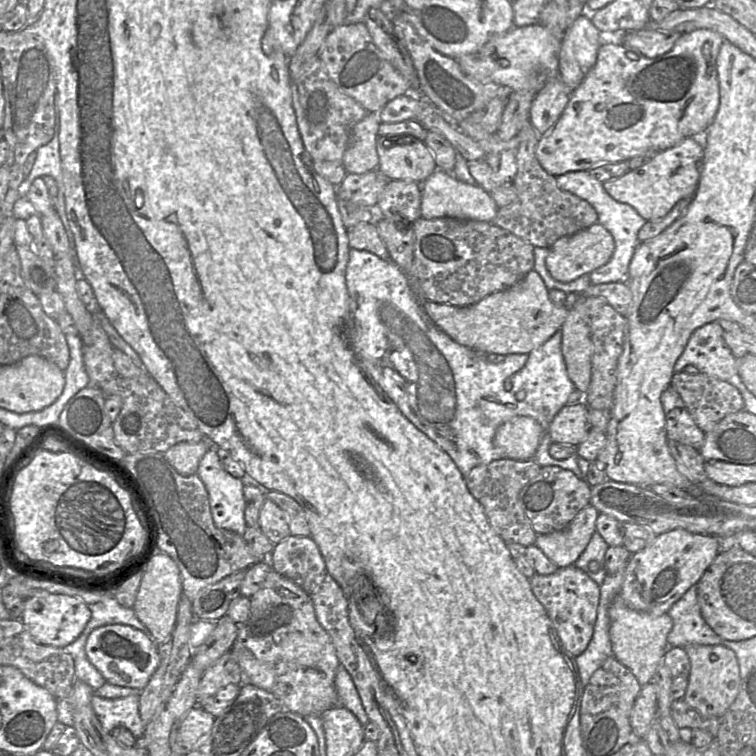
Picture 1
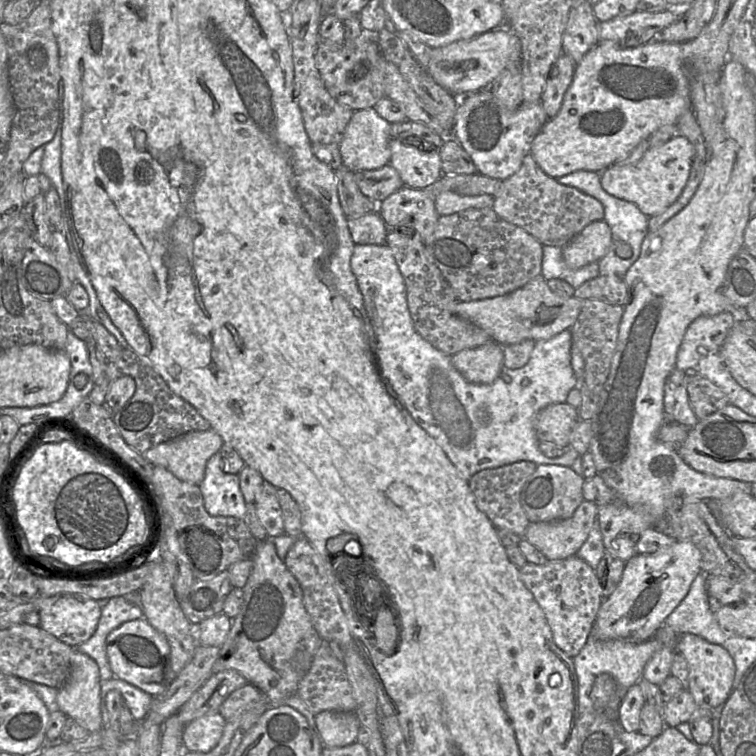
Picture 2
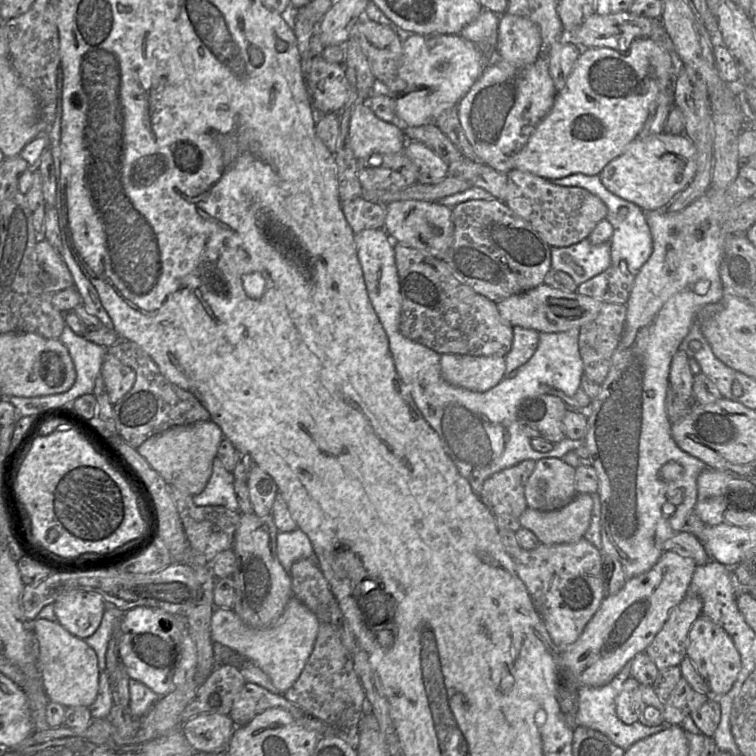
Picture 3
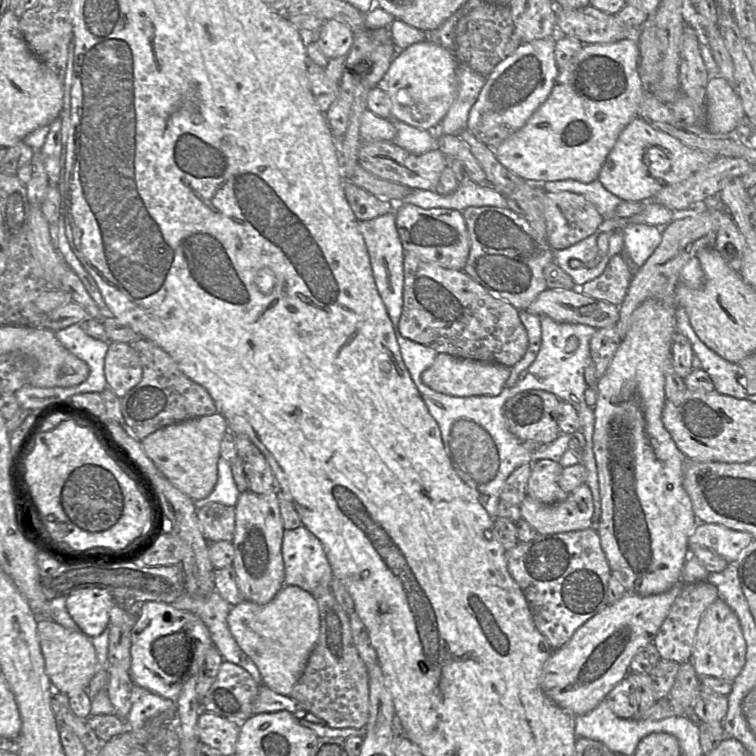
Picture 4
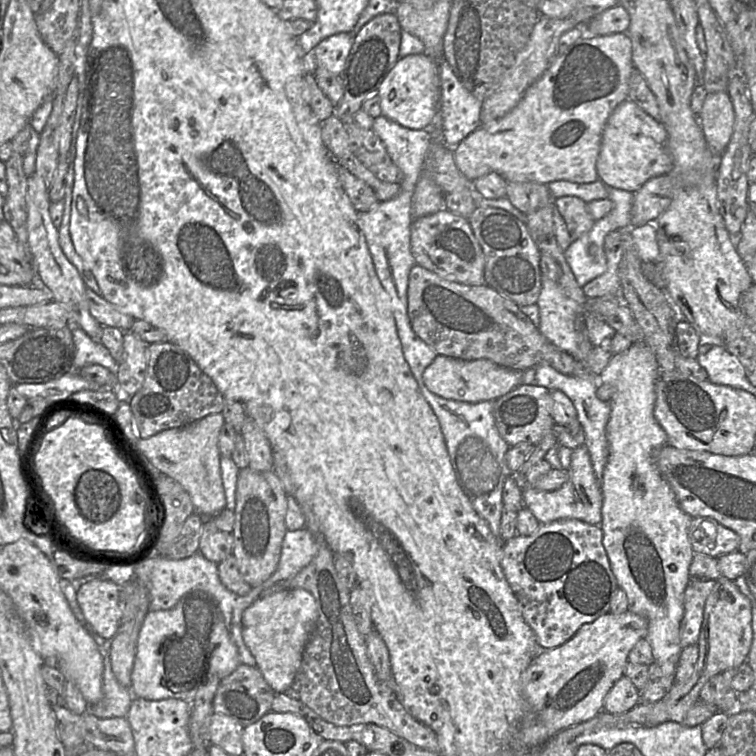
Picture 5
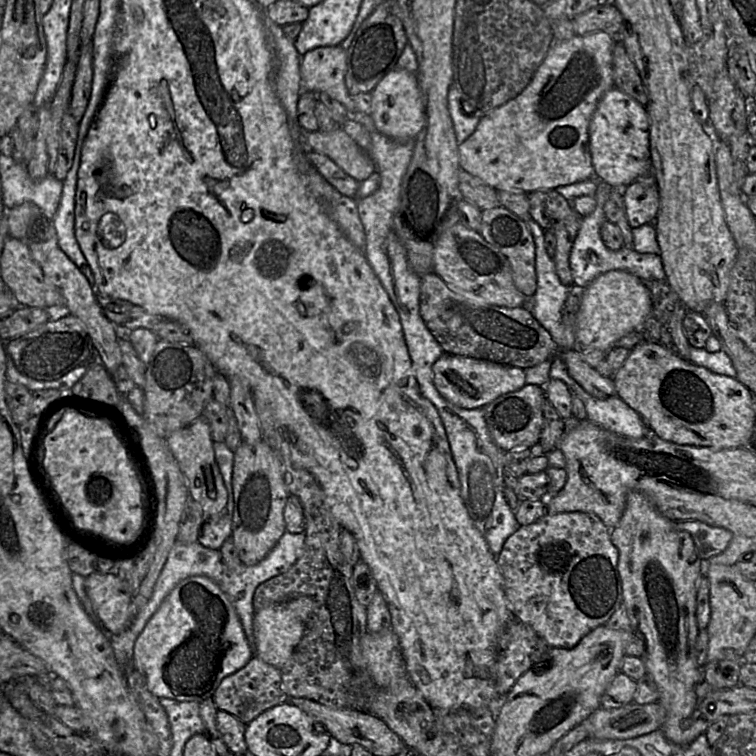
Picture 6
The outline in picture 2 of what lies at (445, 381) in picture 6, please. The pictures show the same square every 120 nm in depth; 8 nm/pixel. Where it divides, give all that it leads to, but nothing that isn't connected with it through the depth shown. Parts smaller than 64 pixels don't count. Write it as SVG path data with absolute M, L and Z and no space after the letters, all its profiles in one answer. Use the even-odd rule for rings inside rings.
M490 341L452 355L451 362L468 382L491 384L501 375L504 362L503 346Z

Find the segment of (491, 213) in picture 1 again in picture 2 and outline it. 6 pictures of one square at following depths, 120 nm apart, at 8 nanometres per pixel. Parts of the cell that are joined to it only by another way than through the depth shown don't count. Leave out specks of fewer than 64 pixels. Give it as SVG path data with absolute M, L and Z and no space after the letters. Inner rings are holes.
M445 191L434 198L439 216L454 214L469 208L493 208L494 196L488 194L462 195L455 191Z

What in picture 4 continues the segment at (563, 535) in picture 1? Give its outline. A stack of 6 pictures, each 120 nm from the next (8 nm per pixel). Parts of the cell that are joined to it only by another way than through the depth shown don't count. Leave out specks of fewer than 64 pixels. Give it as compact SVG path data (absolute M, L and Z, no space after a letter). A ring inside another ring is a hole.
M586 483L560 503L549 505L526 495L519 506L521 517L541 535L591 528L594 505Z

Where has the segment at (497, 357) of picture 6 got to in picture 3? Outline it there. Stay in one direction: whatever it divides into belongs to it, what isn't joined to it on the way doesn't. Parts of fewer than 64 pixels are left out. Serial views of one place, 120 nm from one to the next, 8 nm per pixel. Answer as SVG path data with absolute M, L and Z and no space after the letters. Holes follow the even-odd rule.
M401 243L394 249L402 297L399 329L405 337L440 355L507 355L513 327L501 317L497 303L458 280L445 261Z

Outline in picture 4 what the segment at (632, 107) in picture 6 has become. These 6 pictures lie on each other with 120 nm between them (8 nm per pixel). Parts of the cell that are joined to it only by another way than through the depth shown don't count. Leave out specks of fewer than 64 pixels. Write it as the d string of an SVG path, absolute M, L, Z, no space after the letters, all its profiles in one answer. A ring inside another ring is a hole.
M639 115L632 119L619 134L597 179L605 189L622 200L648 202L653 200L664 186L688 178L716 158L656 129Z

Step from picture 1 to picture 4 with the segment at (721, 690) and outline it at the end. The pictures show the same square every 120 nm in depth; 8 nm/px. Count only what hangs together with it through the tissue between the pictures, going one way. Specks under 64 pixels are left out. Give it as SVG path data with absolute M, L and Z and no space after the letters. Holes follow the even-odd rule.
M717 598L702 614L691 659L699 677L715 677L734 681L746 661L746 642L735 612Z

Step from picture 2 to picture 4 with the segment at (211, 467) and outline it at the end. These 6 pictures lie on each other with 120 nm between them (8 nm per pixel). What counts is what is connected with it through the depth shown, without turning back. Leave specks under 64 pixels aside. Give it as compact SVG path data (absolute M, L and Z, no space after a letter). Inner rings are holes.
M223 458L218 460L218 479L212 492L204 499L194 501L195 506L201 508L209 503L221 503L235 507L240 492L235 484L231 464Z

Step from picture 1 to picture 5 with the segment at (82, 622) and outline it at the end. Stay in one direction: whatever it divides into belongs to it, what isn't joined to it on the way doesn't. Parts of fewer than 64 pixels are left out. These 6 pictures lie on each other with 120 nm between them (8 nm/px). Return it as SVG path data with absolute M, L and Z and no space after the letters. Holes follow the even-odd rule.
M95 577L81 584L77 602L83 616L103 638L111 640L121 620L119 586L106 578Z

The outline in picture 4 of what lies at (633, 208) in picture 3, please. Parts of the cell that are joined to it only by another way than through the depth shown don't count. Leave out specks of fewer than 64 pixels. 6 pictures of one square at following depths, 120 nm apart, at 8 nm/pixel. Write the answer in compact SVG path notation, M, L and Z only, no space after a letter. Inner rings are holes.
M598 179L590 183L577 180L548 181L543 184L547 192L573 192L592 203L603 220L615 218L616 207L622 199L609 192ZM630 223L622 229L624 234L623 252L633 267L643 265L658 247L662 239L662 228L650 224Z

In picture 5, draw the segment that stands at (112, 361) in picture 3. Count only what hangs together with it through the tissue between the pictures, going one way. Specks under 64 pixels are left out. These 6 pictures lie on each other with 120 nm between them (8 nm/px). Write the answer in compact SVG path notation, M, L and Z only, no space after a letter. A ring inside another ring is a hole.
M123 331L123 361L116 372L116 393L129 400L142 386L147 369L148 343L131 331Z

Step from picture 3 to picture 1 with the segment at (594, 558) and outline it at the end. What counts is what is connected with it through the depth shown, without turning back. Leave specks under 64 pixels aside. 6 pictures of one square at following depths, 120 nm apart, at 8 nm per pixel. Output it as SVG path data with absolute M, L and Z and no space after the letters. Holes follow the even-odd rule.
M575 565L559 568L550 575L535 574L529 578L535 597L551 619L560 643L574 658L583 653L594 632L600 600L599 585Z

